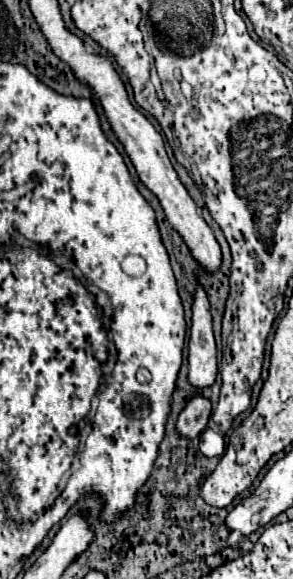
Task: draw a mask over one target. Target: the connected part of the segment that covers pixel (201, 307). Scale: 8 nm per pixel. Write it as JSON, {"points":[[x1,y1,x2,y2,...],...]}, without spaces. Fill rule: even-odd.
{"points":[[196,283,192,301,192,325,188,339,188,379,194,387,208,387,216,379,216,343,212,335,212,315,202,283]]}

